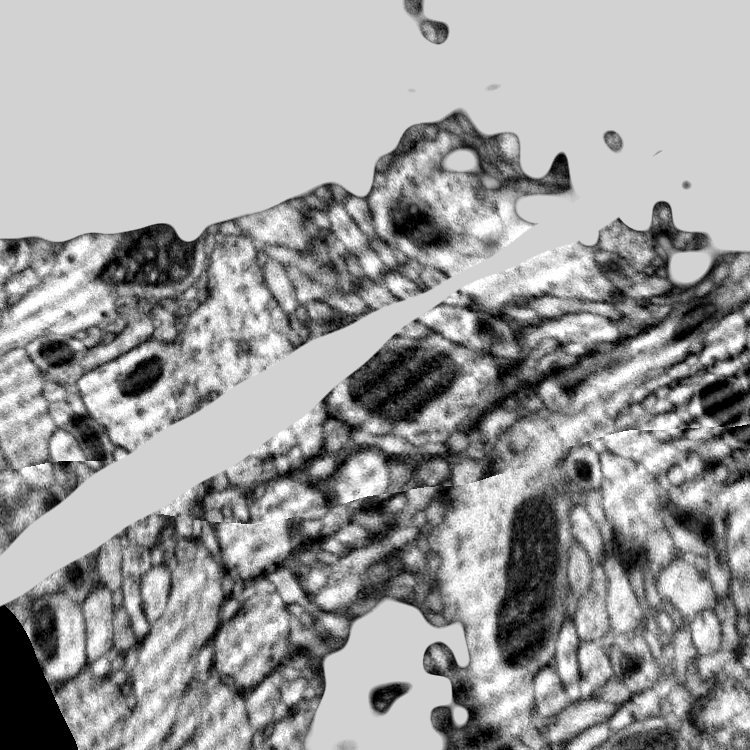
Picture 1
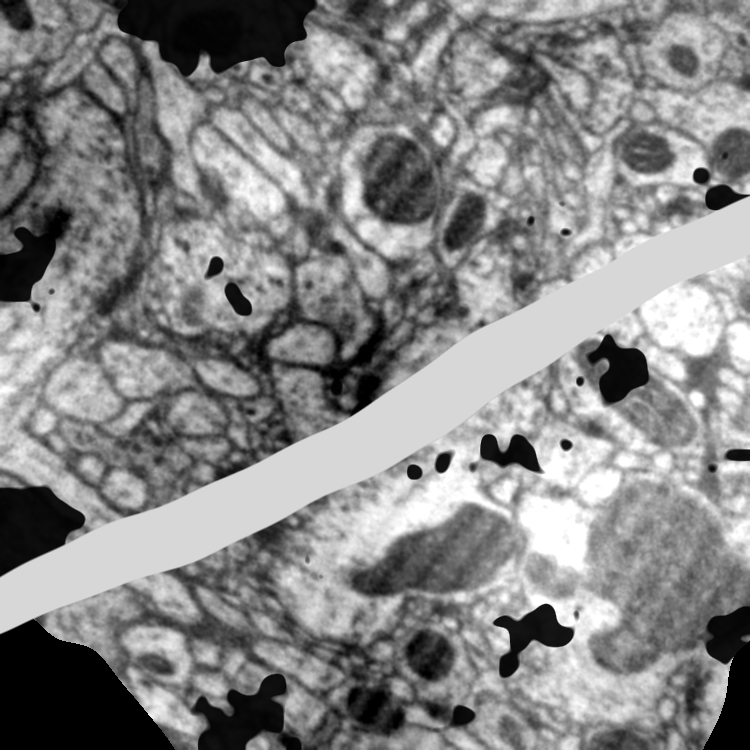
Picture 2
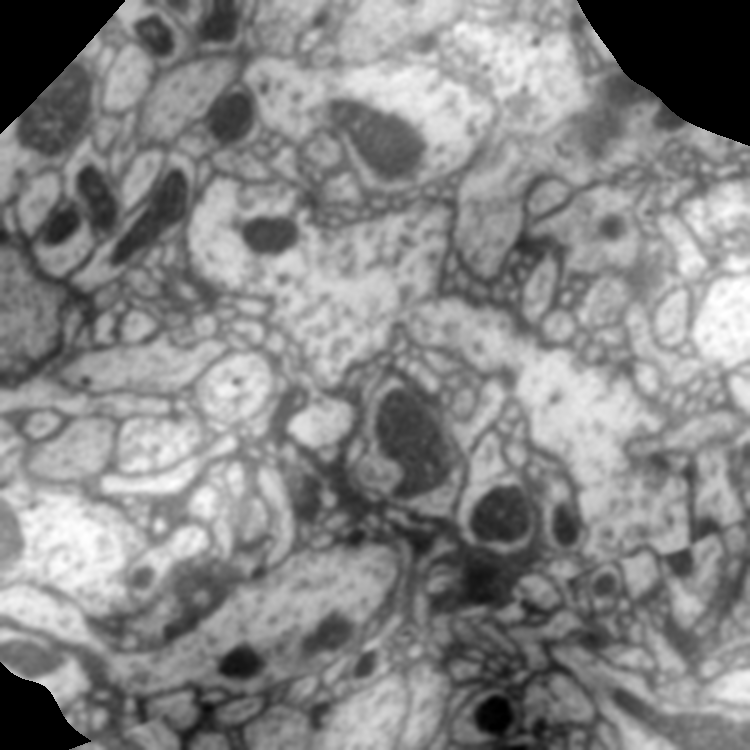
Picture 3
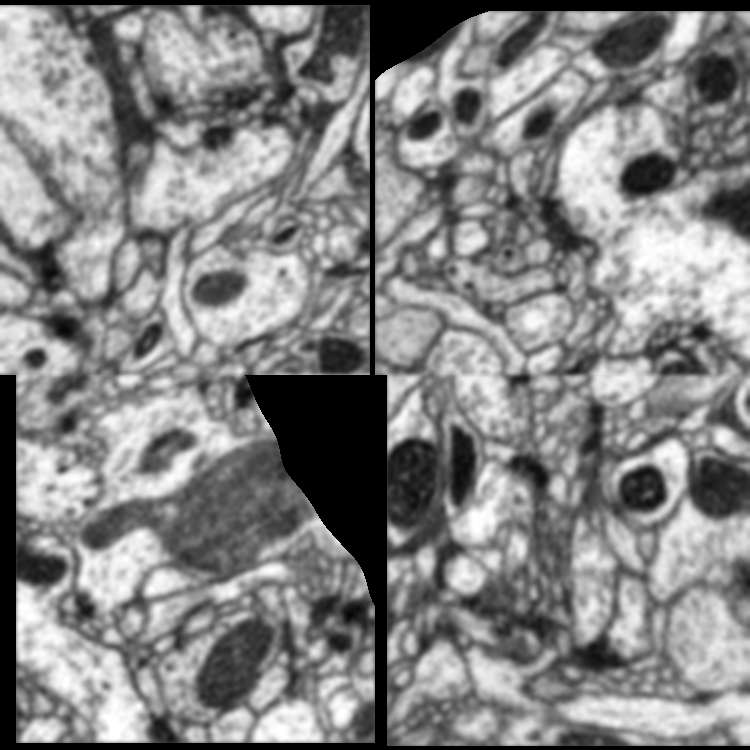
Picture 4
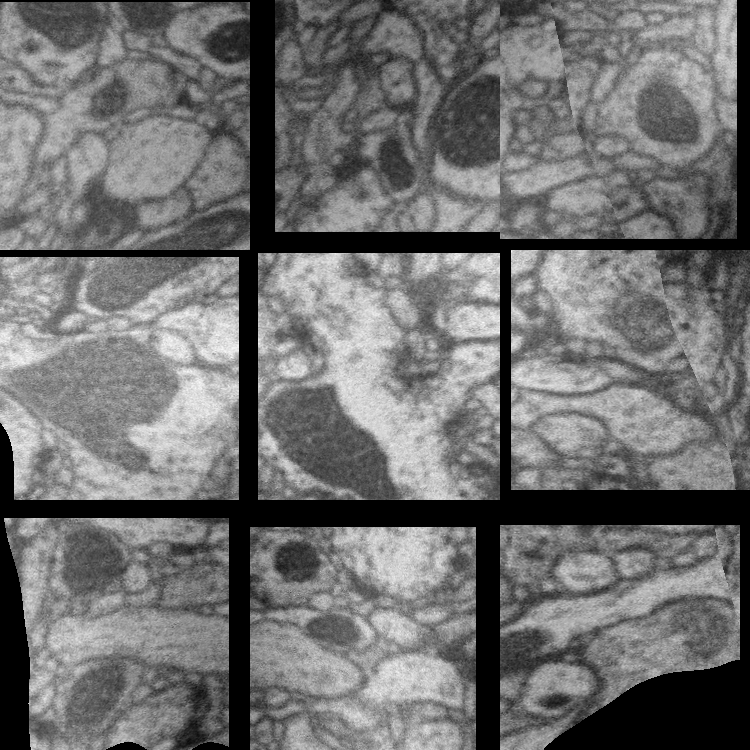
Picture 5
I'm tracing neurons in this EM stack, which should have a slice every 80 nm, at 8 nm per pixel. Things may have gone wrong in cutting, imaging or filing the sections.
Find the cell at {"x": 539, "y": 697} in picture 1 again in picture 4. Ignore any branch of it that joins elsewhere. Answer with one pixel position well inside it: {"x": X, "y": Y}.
{"x": 127, "y": 262}

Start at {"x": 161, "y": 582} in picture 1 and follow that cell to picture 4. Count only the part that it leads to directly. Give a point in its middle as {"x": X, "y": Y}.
{"x": 467, "y": 236}

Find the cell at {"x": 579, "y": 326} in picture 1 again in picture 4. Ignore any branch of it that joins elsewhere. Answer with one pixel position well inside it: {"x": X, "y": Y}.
{"x": 470, "y": 578}

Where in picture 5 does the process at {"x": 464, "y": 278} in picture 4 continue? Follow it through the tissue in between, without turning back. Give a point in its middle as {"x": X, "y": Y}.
{"x": 519, "y": 443}

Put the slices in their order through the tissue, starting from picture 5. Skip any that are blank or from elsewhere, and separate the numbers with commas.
5, 2, 4, 3, 1

